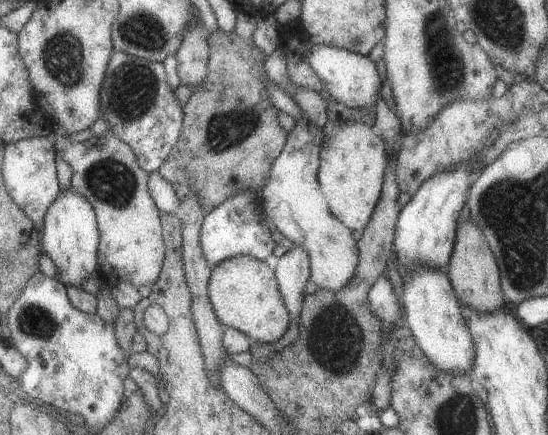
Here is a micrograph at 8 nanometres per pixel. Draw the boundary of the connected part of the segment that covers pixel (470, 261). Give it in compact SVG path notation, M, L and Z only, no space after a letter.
M469 218L456 225L455 243L445 272L459 303L465 303L475 311L485 311L485 313L495 311L504 301L499 269L493 253L483 239L477 223L473 223Z

